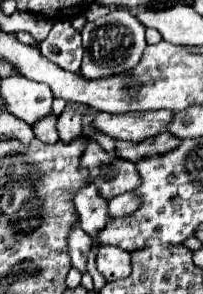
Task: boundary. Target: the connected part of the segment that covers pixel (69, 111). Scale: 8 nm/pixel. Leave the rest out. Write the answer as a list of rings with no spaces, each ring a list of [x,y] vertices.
[[[68,103],[62,115],[58,117],[58,135],[62,141],[72,141],[82,135],[82,115],[88,113],[88,107],[78,103]]]

